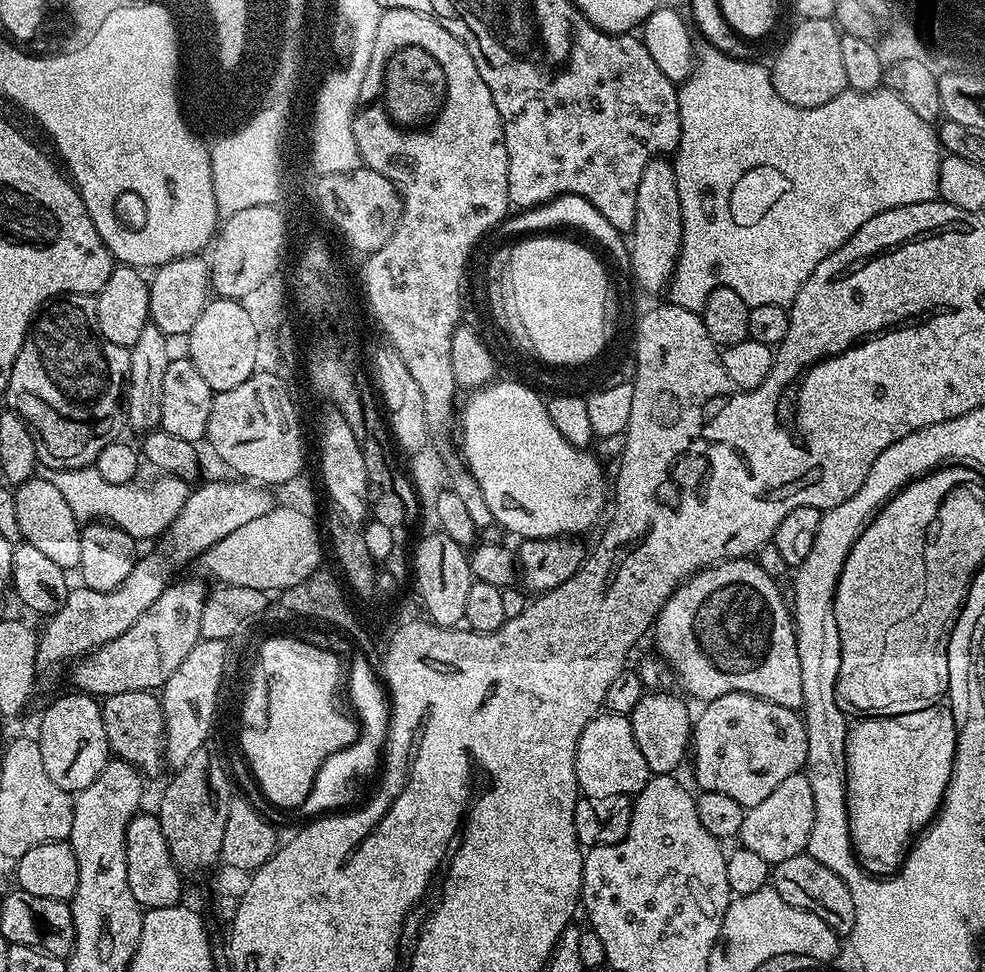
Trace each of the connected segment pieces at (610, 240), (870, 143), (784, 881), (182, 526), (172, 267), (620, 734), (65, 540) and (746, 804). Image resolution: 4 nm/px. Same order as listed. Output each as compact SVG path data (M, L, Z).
M562 195L536 208L523 209L510 214L493 229L492 236L500 240L498 242L508 242L506 240L511 236L518 238L527 234L564 230L560 228L574 228L588 234L612 256L620 269L624 272L631 269L631 249L625 235L615 230L594 204L580 195Z
M704 42L695 49L692 73L678 88L678 114L680 115L680 141L674 153L674 167L678 182L678 202L682 206L682 246L676 268L672 271L666 289L667 299L691 312L700 312L708 295L715 288L729 288L739 294L749 308L754 306L791 305L800 287L810 278L814 266L834 250L838 250L855 232L870 222L874 214L910 206L918 202L935 200L938 196L938 170L942 159L940 137L931 123L923 121L902 98L889 90L854 92L845 90L830 102L813 108L799 108L783 100L774 90L772 73L767 67L755 64L755 59L739 60L722 54Z
M801 854L794 858L786 858L786 862L778 862L770 868L770 887L782 894L782 902L790 902L798 910L806 910L822 918L830 930L834 930L841 938L851 937L854 930L854 898L850 898L850 890L834 870L822 866L813 856Z
M228 478L232 480L212 480L201 488L193 487L189 491L182 510L178 512L172 527L165 532L159 541L160 548L148 552L137 559L134 570L130 570L126 582L113 592L90 590L83 586L71 589L62 605L52 616L47 617L44 633L38 636L36 652L37 673L60 672L68 665L87 656L98 646L118 638L118 634L126 634L142 614L150 606L154 606L154 598L166 590L173 579L172 571L187 560L203 557L226 534L234 534L246 522L254 522L254 518L262 518L274 510L272 496L267 487L243 478Z
M197 254L195 256L183 256L159 265L151 273L148 293L150 294L149 321L157 324L166 337L187 337L188 332L194 326L194 322L198 322L202 310L210 299L209 261L203 255Z
M607 710L601 711L582 730L576 747L576 786L590 798L610 798L613 794L635 797L650 778L646 758L634 742L634 730L628 716L619 716Z
M33 478L15 489L18 506L18 530L23 543L35 546L43 556L49 557L65 570L76 570L82 558L82 542L80 541L81 521L77 520L74 510L54 482Z
M735 692L722 694L722 698L714 698L703 705L704 708L695 717L692 726L691 755L696 755L696 784L700 792L726 794L734 798L745 810L761 804L790 774L801 771L806 762L808 739L806 726L799 711L778 706L774 702L766 702L757 696Z

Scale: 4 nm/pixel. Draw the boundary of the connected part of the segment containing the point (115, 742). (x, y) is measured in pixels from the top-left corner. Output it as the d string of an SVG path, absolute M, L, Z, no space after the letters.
M123 691L120 694L108 695L101 701L100 713L109 751L117 759L130 762L145 775L157 775L160 766L162 768L164 764L164 711L161 710L159 697L153 691Z

